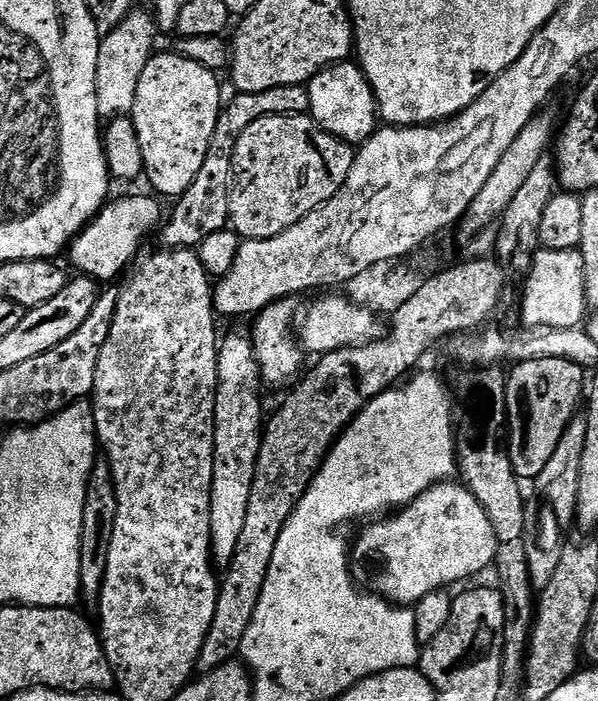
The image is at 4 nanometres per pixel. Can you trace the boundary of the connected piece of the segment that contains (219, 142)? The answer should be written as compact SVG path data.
M295 87L275 88L253 96L240 94L235 98L237 100L232 100L229 104L227 101L220 113L214 126L214 138L210 138L210 150L206 150L206 162L202 162L202 170L198 170L198 178L194 178L194 182L190 182L187 190L175 201L176 209L172 212L172 218L167 219L159 233L160 240L164 243L161 245L165 249L199 249L200 244L210 238L210 234L218 234L218 230L229 227L234 150L238 146L238 138L242 138L242 130L246 130L250 122L258 122L258 118L263 116L295 116L303 113L306 108L305 93Z

